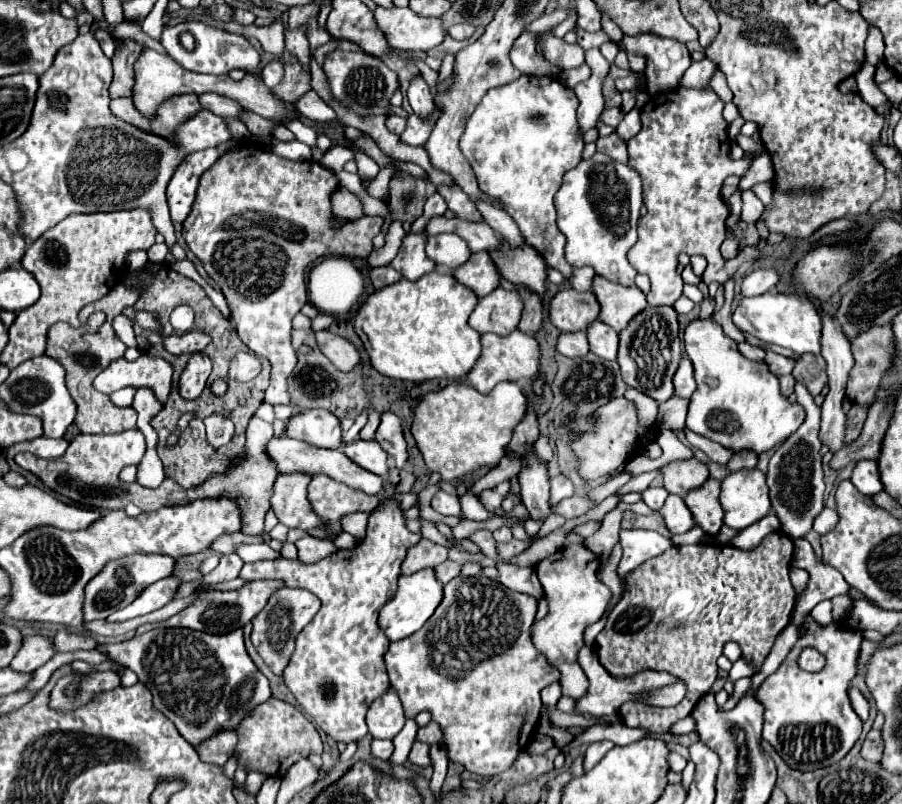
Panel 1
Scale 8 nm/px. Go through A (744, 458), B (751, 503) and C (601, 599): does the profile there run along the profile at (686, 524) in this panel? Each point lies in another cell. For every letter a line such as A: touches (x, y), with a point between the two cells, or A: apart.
A: apart
B: apart
C: apart

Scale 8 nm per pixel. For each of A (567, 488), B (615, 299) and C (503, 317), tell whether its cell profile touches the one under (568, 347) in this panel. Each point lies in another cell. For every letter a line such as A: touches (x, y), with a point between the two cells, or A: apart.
A: apart
B: apart
C: apart

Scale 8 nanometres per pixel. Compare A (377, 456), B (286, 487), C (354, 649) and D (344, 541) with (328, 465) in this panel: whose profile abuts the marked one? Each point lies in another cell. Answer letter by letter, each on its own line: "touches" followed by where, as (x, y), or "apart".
A: touches (360, 465)
B: touches (296, 472)
C: touches (382, 488)
D: apart

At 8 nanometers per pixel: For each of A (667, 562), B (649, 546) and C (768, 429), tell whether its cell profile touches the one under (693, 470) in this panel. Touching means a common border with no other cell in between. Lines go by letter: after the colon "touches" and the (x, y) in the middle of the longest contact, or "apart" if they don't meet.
A: apart
B: apart
C: apart

